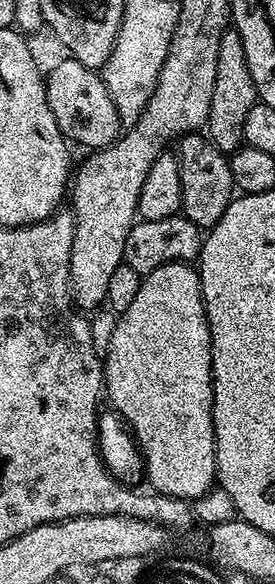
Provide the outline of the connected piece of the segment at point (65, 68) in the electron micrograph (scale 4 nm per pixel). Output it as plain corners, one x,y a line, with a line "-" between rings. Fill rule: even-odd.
64,57
52,72
47,72
46,86
48,104
65,140
73,144
81,143
82,146
88,147
87,149
99,149
108,147
120,138
122,124
118,109
114,109
114,101
110,101
104,76
99,70
82,65
82,61
77,59

